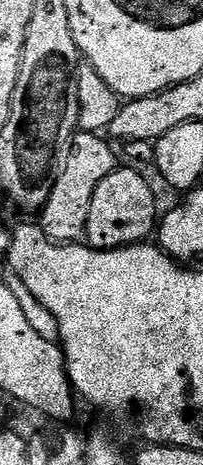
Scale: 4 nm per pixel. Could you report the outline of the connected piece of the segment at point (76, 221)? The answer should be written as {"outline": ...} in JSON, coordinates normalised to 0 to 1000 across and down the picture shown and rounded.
{"outline":[[[389,280],[355,303],[355,320],[335,329],[335,346],[236,424],[222,445],[197,456],[197,486],[227,508],[271,523],[360,523],[399,516],[424,501],[424,460],[453,441],[453,415],[532,372],[552,372],[586,357],[591,344],[562,335],[562,325],[537,316],[498,288],[453,282]]]}

